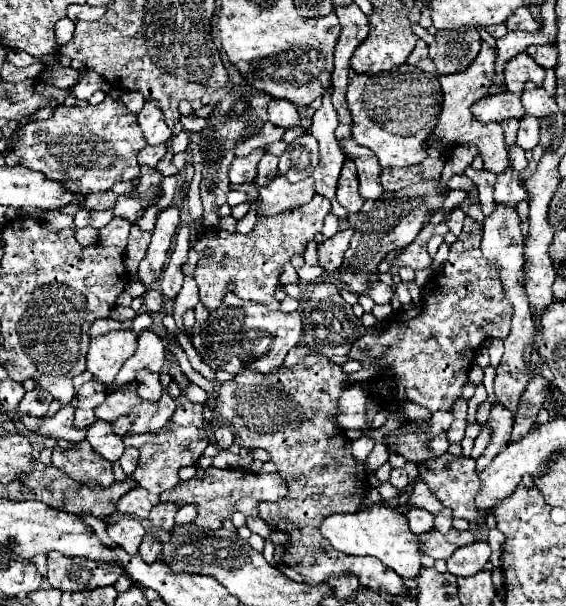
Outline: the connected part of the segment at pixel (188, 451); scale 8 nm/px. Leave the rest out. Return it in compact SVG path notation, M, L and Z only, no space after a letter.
M184 396L176 398L176 412L170 418L172 430L168 434L156 436L154 438L156 444L143 444L139 448L139 462L132 477L142 488L146 488L148 492L154 492L154 494L162 494L180 482L180 478L178 478L180 468L194 466L198 462L200 454L208 446L208 434L204 430L202 408L204 408L202 404L194 404Z

